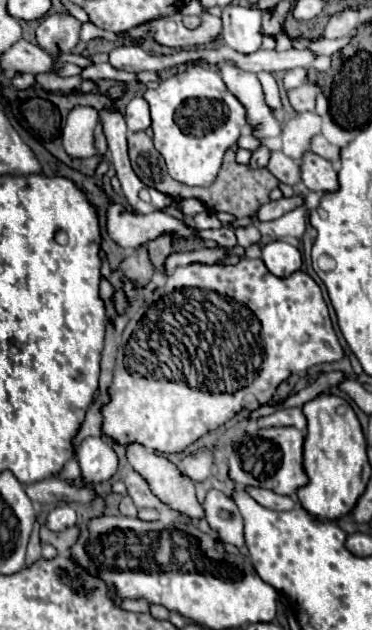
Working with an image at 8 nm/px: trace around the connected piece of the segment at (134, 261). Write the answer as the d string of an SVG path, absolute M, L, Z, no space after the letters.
M144 246L136 248L134 254L126 256L116 270L112 270L112 276L110 280L114 282L116 286L116 294L122 294L120 292L120 278L122 276L128 276L136 286L144 286L150 278L152 278L152 262L148 260L148 250Z

